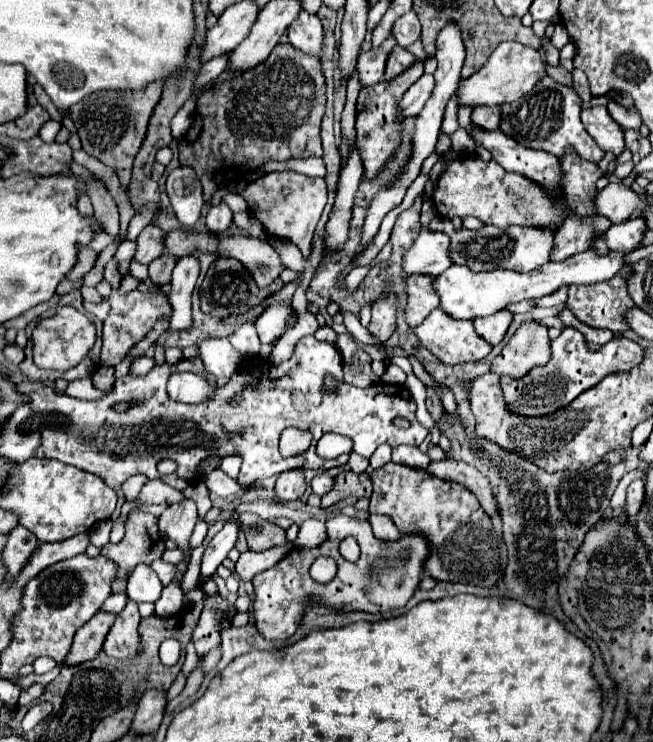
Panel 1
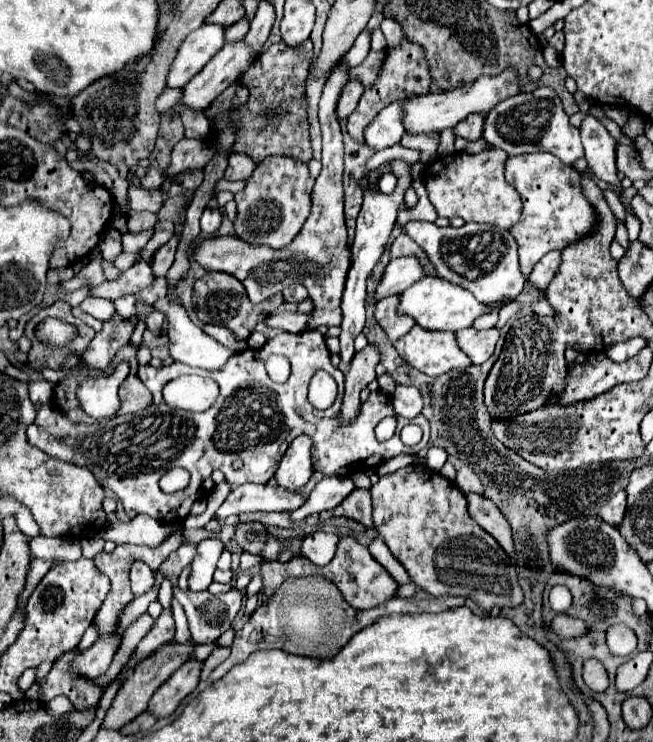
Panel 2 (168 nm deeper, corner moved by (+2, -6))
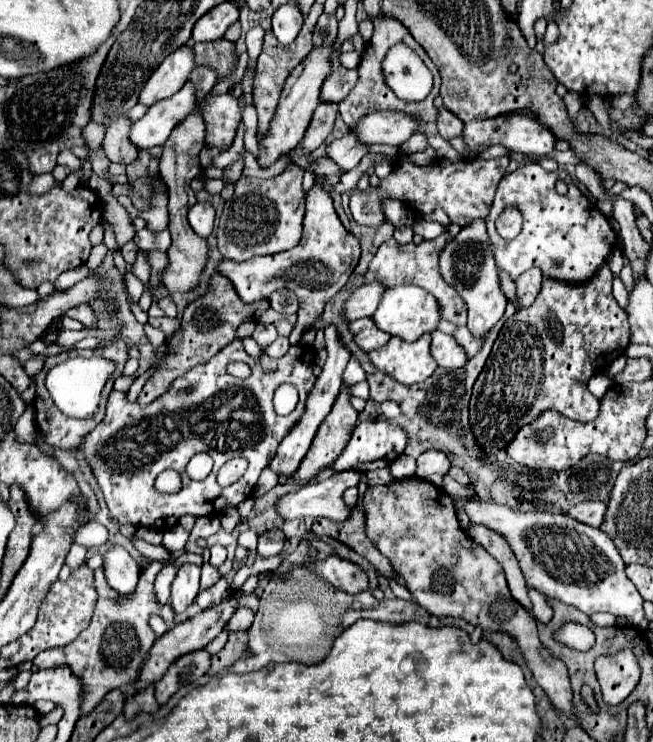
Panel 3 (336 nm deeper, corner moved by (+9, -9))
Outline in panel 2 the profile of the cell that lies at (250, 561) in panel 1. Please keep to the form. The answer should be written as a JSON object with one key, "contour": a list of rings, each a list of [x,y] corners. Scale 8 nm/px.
{"contour":[[[243,552],[241,554],[241,564],[239,564],[239,570],[255,570],[255,566],[263,562],[261,556],[257,554],[249,554],[249,552]]]}

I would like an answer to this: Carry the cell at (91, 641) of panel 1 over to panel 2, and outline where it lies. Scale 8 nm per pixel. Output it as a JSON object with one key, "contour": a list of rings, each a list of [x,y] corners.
{"contour":[[[79,652],[63,654],[61,660],[57,660],[53,664],[49,674],[41,682],[37,682],[41,686],[43,704],[47,704],[45,702],[47,698],[53,700],[59,694],[67,696],[77,710],[91,710],[99,704],[99,700],[103,696],[103,688],[93,686],[89,680],[81,680],[79,676],[73,676],[69,672],[69,660],[73,660],[75,654],[79,654]]]}

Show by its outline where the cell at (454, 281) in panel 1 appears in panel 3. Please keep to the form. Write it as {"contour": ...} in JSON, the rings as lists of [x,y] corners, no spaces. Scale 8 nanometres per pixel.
{"contour":[[[400,285],[400,287],[390,287],[390,291],[384,293],[372,319],[378,329],[382,329],[390,335],[402,337],[406,341],[416,341],[424,333],[436,331],[436,327],[442,321],[442,315],[440,315],[438,299],[434,299],[434,295],[430,295],[426,289],[414,287],[414,285]]]}

